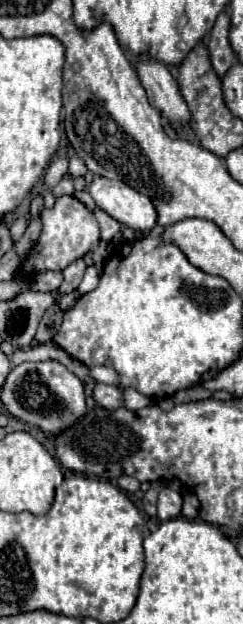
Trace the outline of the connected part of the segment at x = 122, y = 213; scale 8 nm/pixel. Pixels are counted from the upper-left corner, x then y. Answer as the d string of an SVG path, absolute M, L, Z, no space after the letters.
M95 177L89 185L89 193L97 207L133 231L149 231L157 223L157 209L153 201L123 181Z

